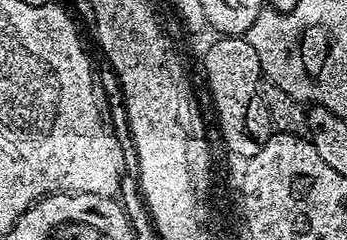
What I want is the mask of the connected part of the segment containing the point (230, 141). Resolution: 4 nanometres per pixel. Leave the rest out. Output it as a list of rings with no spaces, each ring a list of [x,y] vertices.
[[[217,37],[205,51],[205,83],[217,110],[217,123],[221,126],[221,139],[225,147],[241,161],[255,157],[269,136],[274,134],[273,123],[261,100],[263,72],[259,53],[251,49],[248,38]]]

